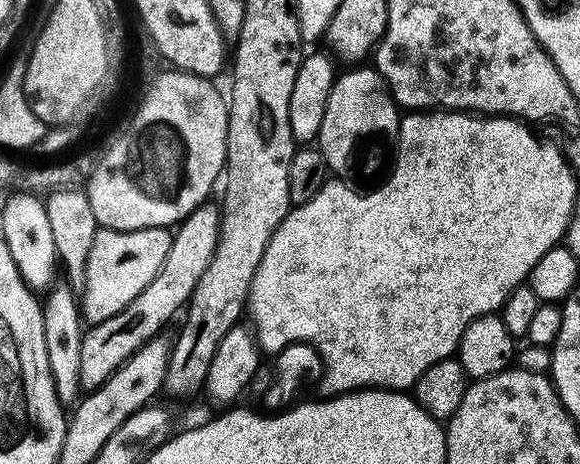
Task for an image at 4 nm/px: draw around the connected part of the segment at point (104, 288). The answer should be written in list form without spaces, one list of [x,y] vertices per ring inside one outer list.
[[[101,229],[94,240],[90,252],[86,256],[88,267],[84,270],[84,298],[82,294],[82,314],[89,323],[99,324],[118,316],[138,296],[154,284],[158,272],[166,264],[166,256],[172,247],[173,235],[167,229],[163,230],[131,230],[130,232],[118,232],[117,230]]]

